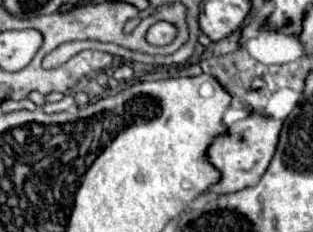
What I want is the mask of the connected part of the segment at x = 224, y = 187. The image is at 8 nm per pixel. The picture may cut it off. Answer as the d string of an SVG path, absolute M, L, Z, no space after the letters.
M253 112L247 118L229 126L229 132L225 136L215 138L215 142L209 148L209 160L215 168L221 170L223 178L211 190L213 192L237 192L241 188L255 186L259 182L259 178L263 176L263 172L267 170L267 166L275 154L281 128L283 128L281 120Z

